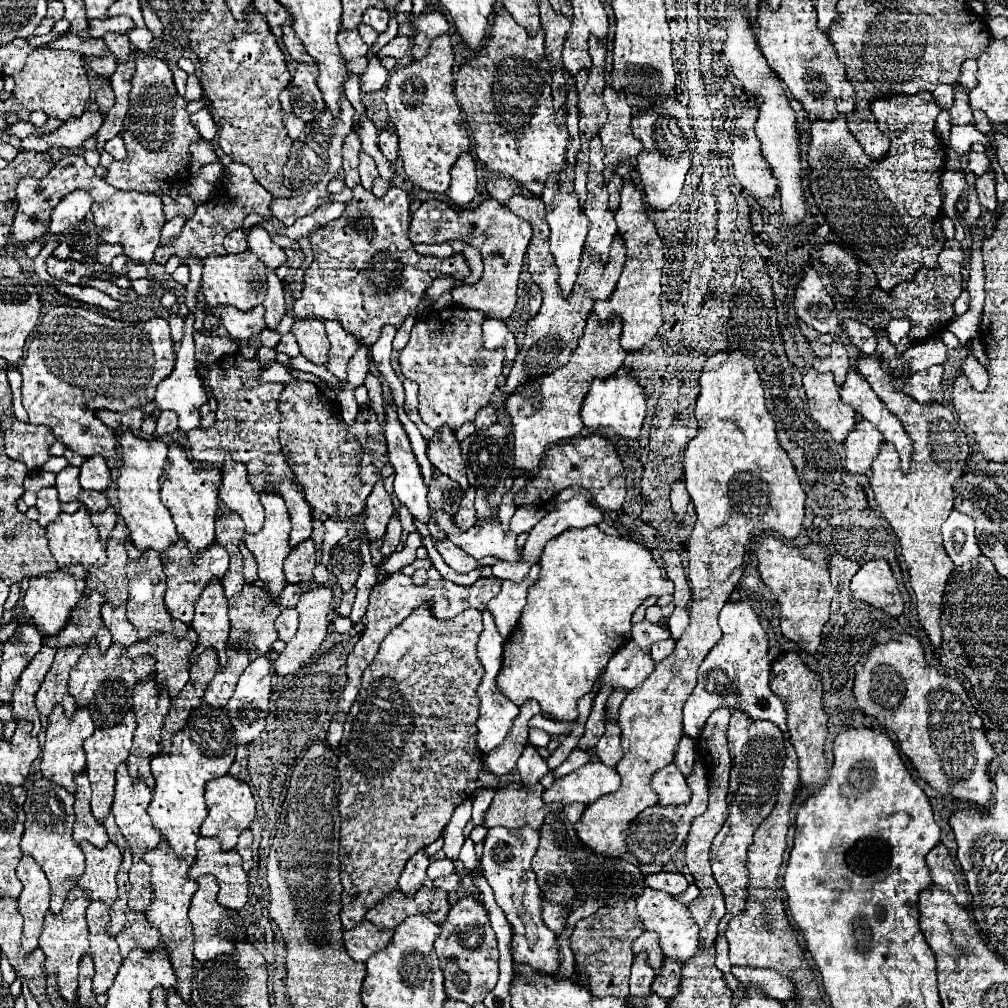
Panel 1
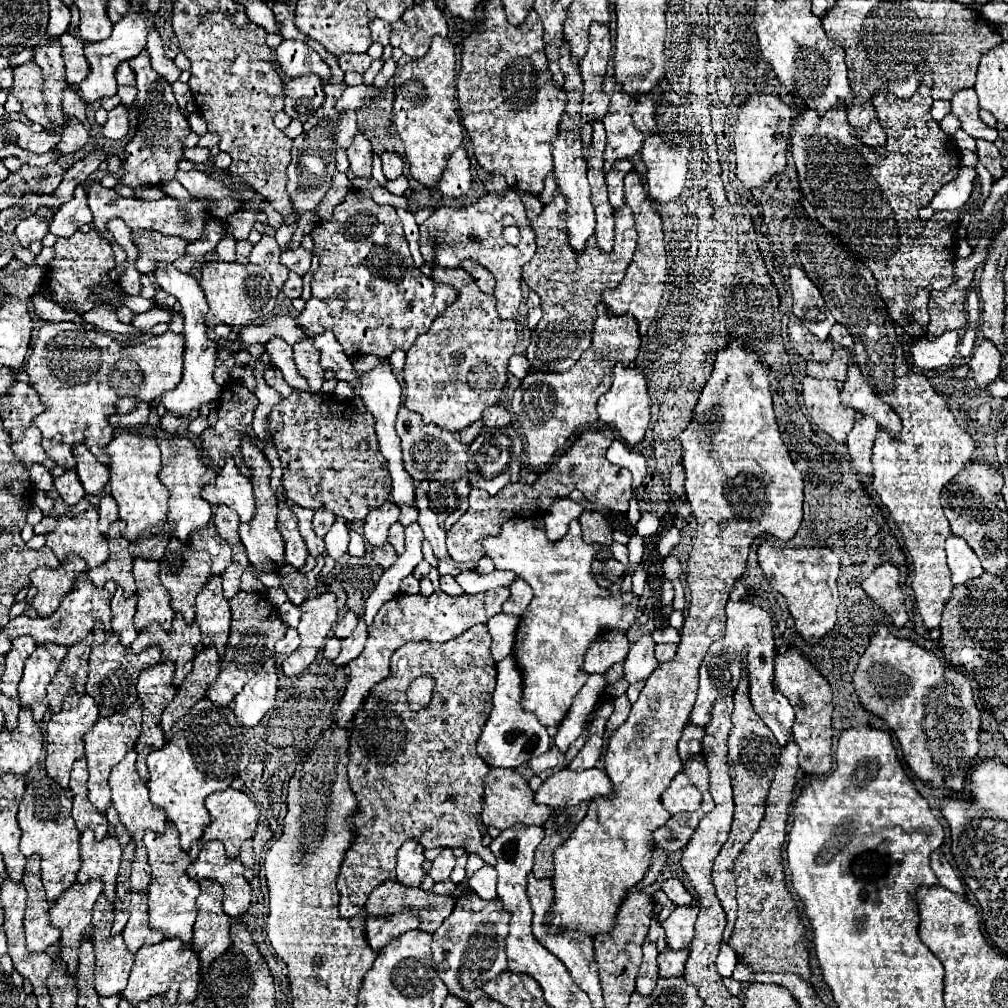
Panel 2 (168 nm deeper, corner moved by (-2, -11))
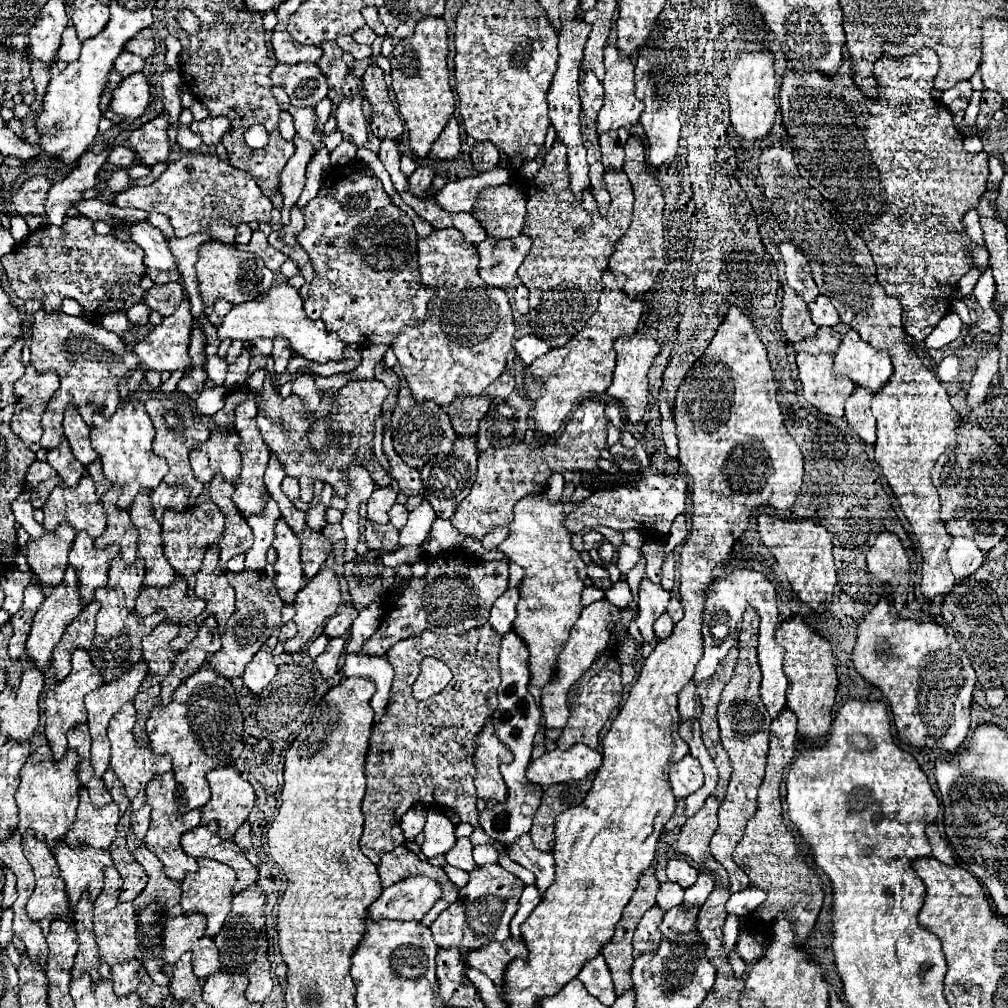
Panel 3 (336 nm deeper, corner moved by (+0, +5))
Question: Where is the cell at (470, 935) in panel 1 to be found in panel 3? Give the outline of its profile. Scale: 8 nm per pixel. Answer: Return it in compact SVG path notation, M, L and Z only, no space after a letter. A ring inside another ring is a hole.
M487 864L473 870L469 874L469 884L459 890L459 898L447 910L443 910L431 926L435 944L443 948L457 946L463 964L467 964L465 958L471 950L477 950L493 940L505 942L509 938L509 922L517 910L523 886L525 884L517 876L509 874L499 864Z

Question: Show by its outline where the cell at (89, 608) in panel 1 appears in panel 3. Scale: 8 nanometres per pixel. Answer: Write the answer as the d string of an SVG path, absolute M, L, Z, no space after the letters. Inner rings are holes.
M87 532L77 534L73 548L69 552L69 564L73 566L79 578L79 594L83 608L93 602L93 594L97 588L107 586L109 562L115 558L117 552L119 548L97 550L93 546L93 538Z

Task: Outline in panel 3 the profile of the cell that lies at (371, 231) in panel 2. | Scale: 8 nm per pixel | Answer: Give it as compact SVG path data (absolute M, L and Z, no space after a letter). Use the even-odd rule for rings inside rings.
M347 164L347 166L335 166L329 170L325 182L321 184L319 194L305 206L303 210L305 214L305 228L303 232L297 236L297 242L305 248L305 252L309 254L313 266L315 266L315 278L309 286L309 298L303 302L303 308L307 312L307 316L311 320L323 320L327 330L337 332L337 336L345 342L345 344L359 344L361 348L367 348L371 344L391 344L391 340L395 340L395 336L401 332L403 326L409 324L421 324L421 320L425 320L425 312L427 312L427 304L429 300L437 294L437 288L425 288L421 286L421 272L419 272L419 264L417 264L417 232L413 226L413 220L399 208L393 204L393 200L385 194L381 180L363 164Z

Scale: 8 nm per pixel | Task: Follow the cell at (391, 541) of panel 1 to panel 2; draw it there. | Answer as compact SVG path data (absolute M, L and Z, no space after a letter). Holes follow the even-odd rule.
M395 522L395 524L389 528L389 544L397 550L397 554L404 552L405 534L404 526L401 526L401 522Z

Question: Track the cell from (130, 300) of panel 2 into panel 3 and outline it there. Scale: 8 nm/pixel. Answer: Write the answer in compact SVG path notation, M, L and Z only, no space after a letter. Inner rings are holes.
M171 282L167 286L153 286L149 290L145 290L143 294L143 302L151 308L157 310L161 316L169 316L175 312L175 308L181 304L185 292L181 288L179 282Z

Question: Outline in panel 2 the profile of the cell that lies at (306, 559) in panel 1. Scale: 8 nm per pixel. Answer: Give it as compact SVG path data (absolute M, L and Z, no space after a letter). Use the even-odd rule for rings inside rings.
M323 556L317 558L317 566L311 572L289 572L289 574L279 574L281 578L281 588L285 590L285 594L289 596L289 600L293 604L301 604L305 598L309 598L309 594L315 590L317 586L317 574L323 568Z

